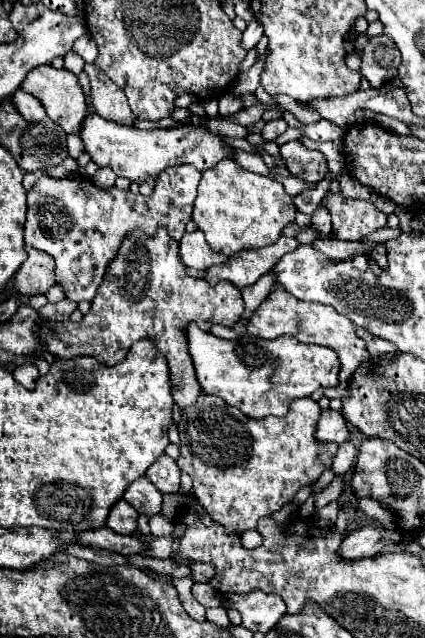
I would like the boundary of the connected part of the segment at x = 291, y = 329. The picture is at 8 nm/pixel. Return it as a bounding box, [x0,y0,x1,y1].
[248,288,372,386]

